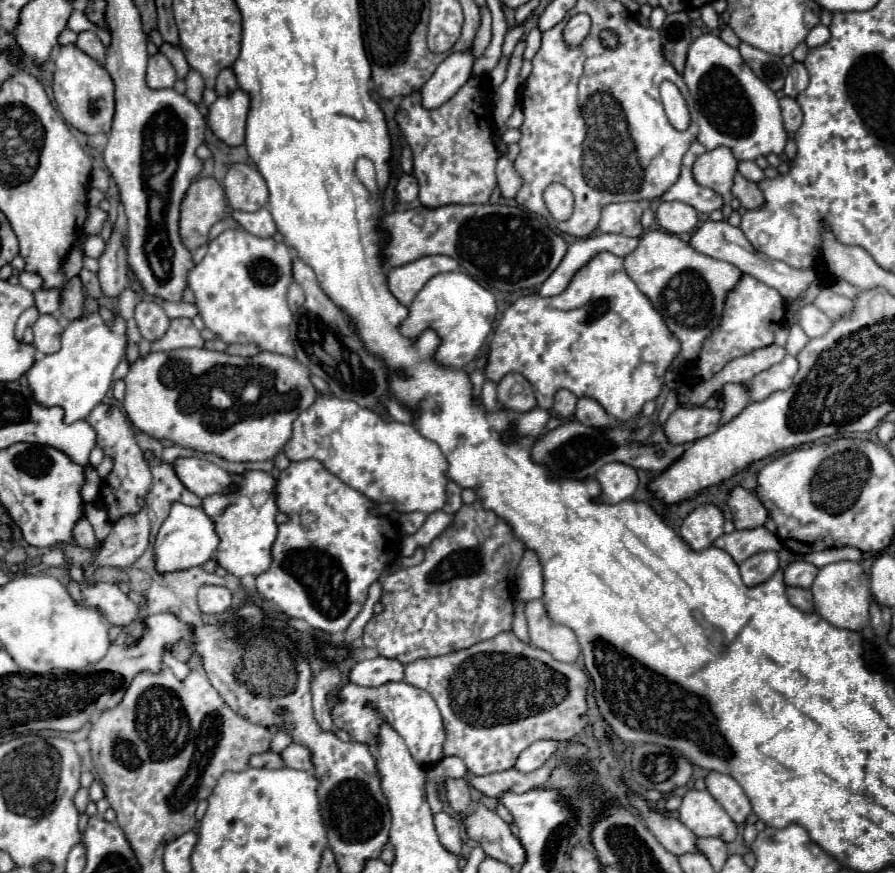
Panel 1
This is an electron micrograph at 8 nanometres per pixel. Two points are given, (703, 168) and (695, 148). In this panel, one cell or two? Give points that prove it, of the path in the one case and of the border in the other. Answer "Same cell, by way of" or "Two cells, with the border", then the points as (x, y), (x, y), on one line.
Two cells, with the border (707, 150), (694, 163), (694, 179), (696, 183), (709, 187), (716, 191), (716, 193), (719, 193), (725, 204)

